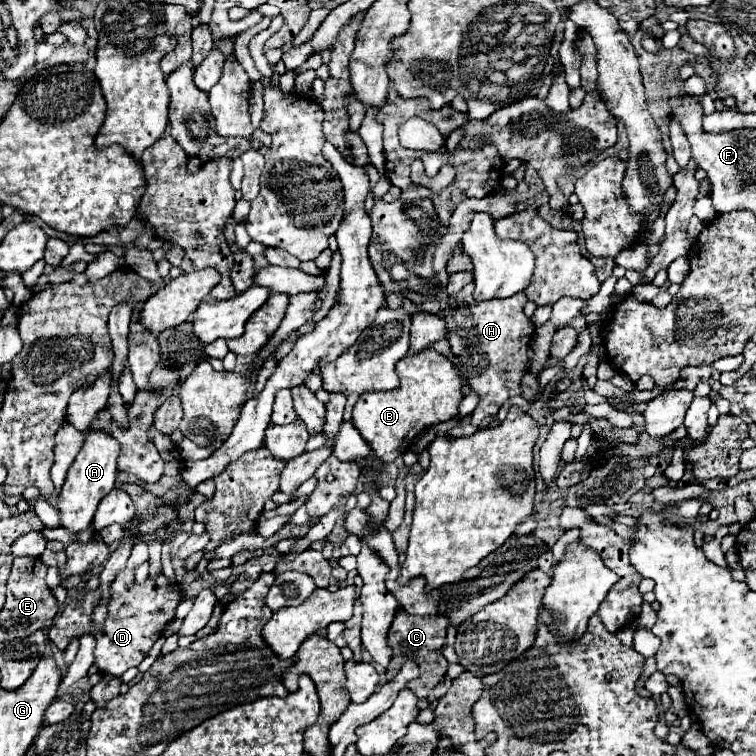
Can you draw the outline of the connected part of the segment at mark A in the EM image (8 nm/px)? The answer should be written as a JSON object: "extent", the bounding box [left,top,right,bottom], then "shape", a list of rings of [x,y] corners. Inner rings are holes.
{"extent":[59,430,119,532],"shape":[[[89,430],[85,436],[85,442],[71,464],[65,484],[59,494],[59,512],[61,512],[61,526],[81,532],[91,526],[93,514],[97,510],[97,504],[105,494],[109,494],[115,486],[115,474],[117,474],[117,456],[119,456],[119,442],[103,432],[103,430]]]}

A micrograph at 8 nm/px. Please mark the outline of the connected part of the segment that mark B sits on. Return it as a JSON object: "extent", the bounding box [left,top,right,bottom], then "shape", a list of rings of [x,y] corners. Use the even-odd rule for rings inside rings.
{"extent":[353,348,463,462],"shape":[[[433,348],[401,358],[397,362],[397,374],[401,378],[397,390],[365,392],[353,408],[353,424],[375,450],[375,456],[383,462],[393,462],[397,456],[407,452],[415,438],[431,424],[451,420],[459,412],[459,402],[463,398],[463,384],[455,364]]]}

